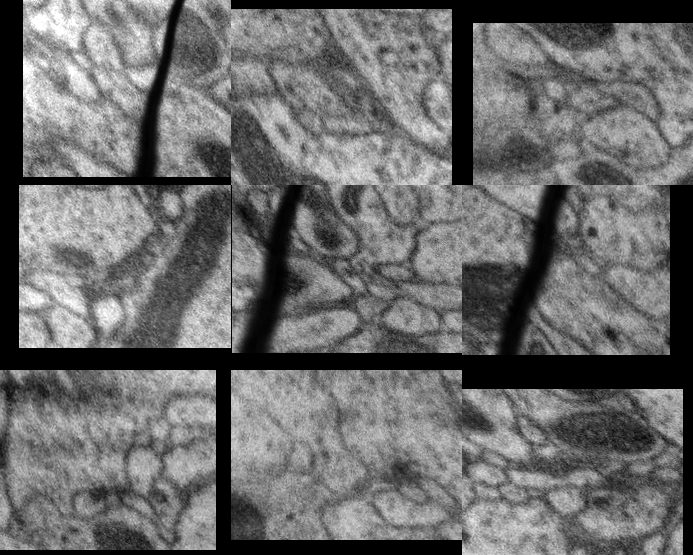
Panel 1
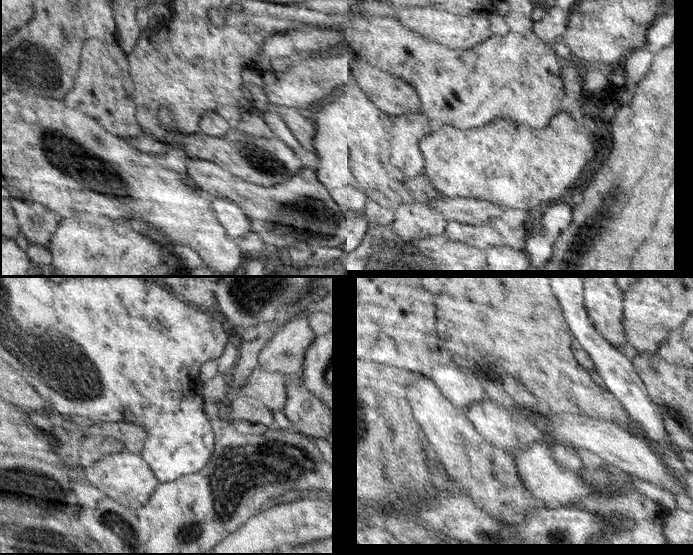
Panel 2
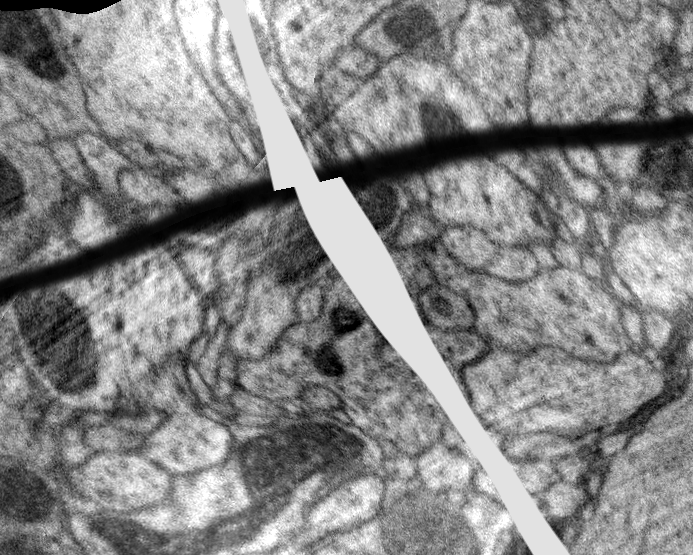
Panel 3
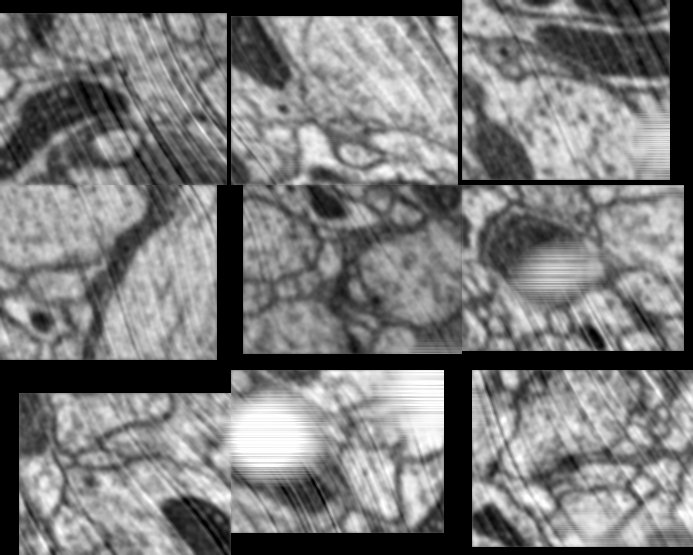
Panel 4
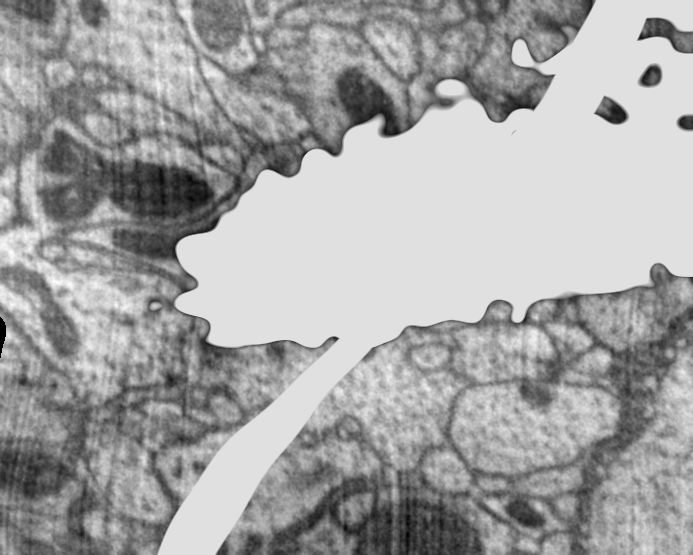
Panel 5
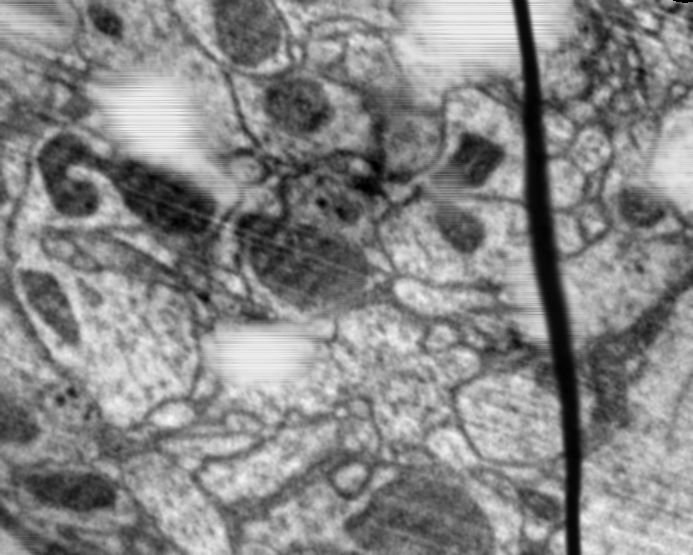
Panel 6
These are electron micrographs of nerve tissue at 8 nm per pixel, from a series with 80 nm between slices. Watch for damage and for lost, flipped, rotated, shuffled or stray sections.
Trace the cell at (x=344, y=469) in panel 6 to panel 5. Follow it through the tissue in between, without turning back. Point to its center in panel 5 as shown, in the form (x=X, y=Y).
(x=354, y=511)

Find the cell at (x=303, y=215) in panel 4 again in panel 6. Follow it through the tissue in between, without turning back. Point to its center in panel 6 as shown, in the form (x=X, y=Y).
(x=495, y=152)

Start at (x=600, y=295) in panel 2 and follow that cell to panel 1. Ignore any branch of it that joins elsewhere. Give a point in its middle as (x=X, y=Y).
(x=64, y=20)

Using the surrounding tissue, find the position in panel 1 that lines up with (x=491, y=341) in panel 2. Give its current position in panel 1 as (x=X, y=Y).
(x=394, y=438)

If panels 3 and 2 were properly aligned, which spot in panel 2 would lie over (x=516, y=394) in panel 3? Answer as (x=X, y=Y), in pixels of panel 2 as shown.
(x=465, y=160)

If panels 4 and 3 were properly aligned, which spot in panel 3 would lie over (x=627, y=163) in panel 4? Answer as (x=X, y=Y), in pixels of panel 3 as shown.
(x=171, y=341)

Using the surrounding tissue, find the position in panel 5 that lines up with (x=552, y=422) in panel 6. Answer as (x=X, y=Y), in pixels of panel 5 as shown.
(x=536, y=432)

